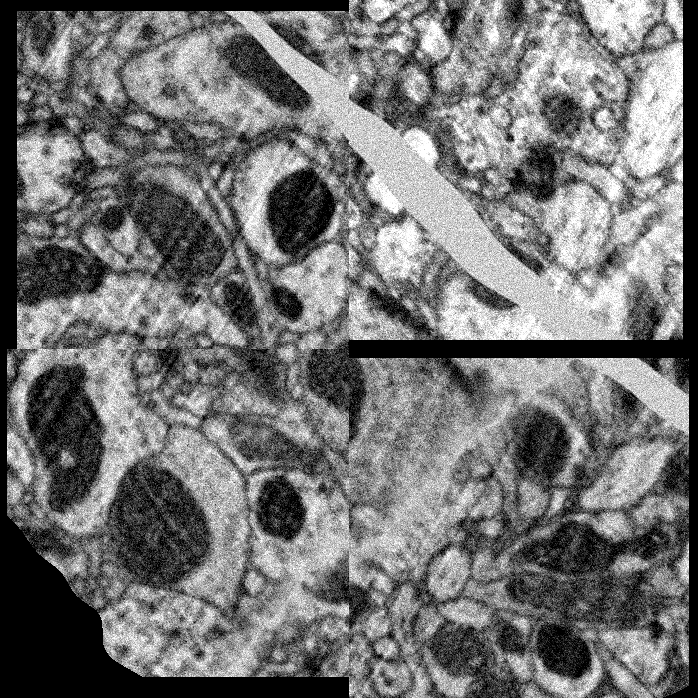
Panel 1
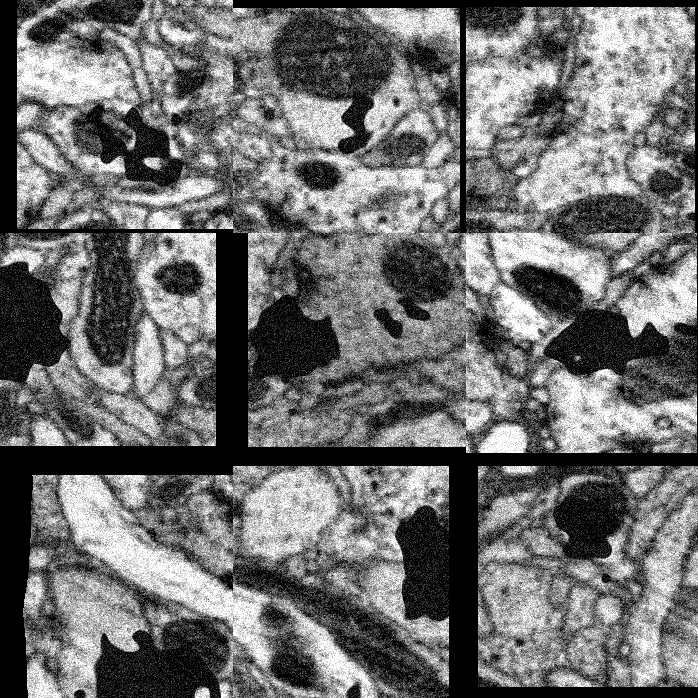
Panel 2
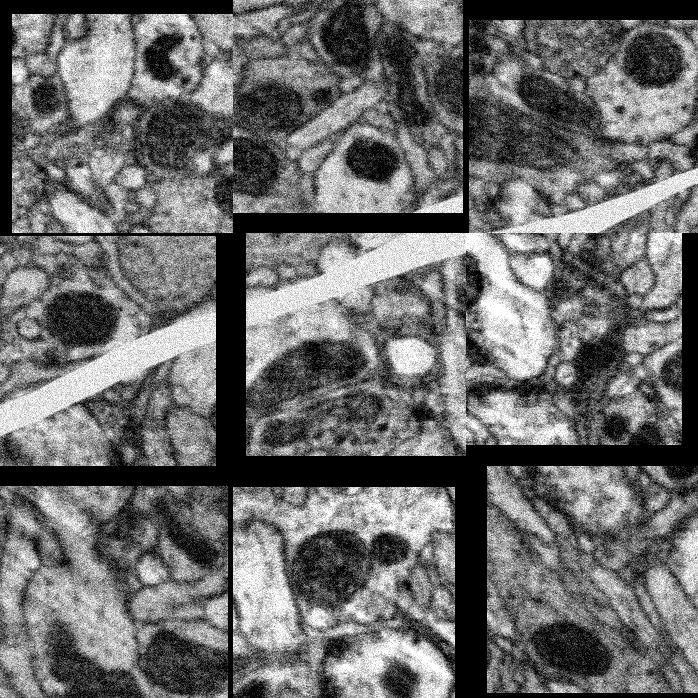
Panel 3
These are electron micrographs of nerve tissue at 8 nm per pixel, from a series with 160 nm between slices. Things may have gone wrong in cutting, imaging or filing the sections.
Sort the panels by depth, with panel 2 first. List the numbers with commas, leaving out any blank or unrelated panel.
2, 1, 3

